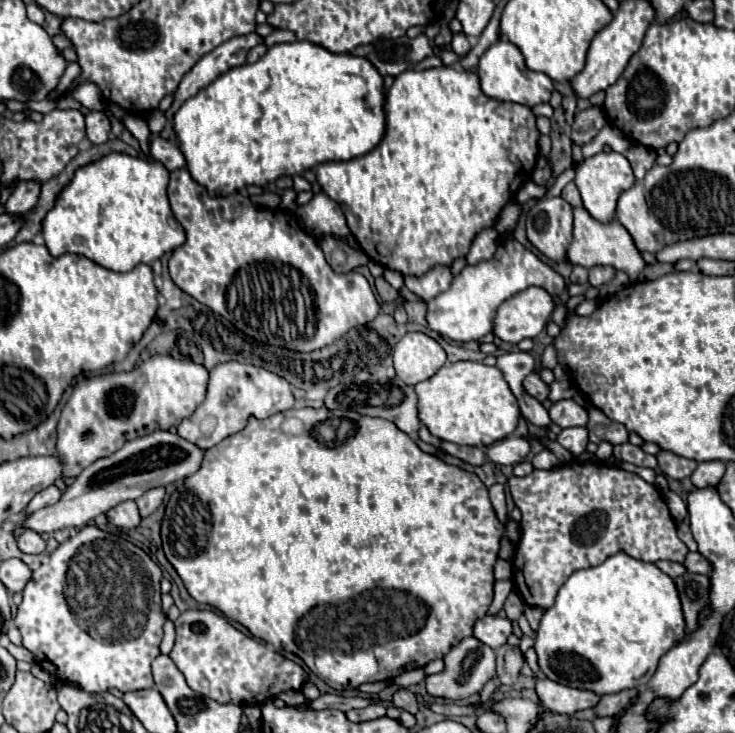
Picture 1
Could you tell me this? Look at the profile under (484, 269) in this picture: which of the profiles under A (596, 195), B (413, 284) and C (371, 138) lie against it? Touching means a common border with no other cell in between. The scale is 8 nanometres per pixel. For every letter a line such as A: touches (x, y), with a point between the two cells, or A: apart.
A: apart
B: touches (442, 291)
C: apart

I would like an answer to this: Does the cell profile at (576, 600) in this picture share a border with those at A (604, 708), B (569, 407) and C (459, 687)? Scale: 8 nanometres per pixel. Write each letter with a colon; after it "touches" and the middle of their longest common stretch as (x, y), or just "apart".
A: touches (620, 690)
B: apart
C: apart

